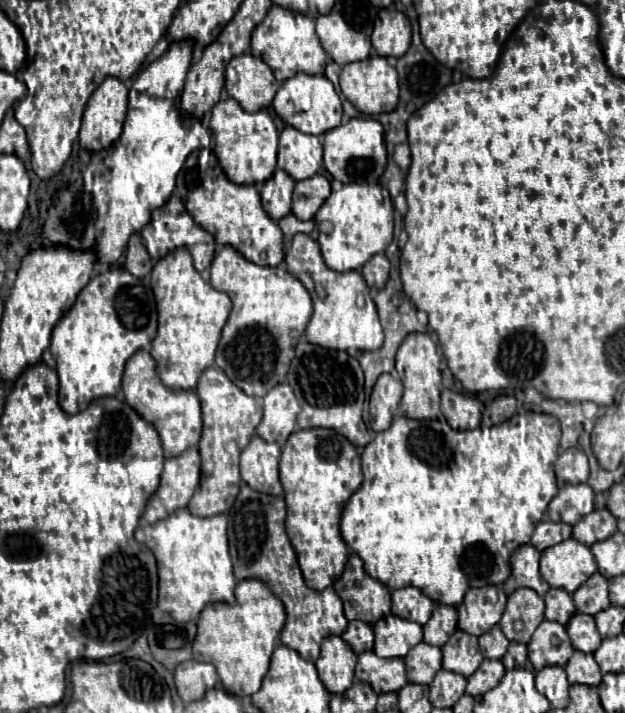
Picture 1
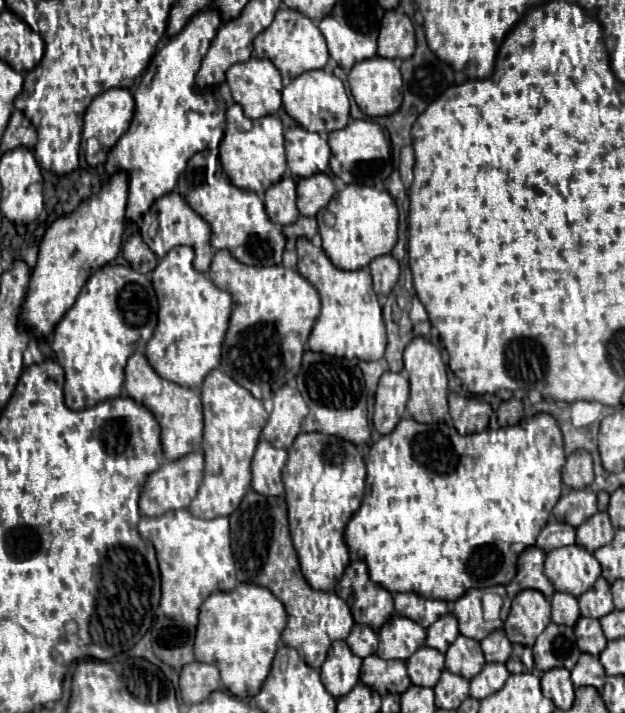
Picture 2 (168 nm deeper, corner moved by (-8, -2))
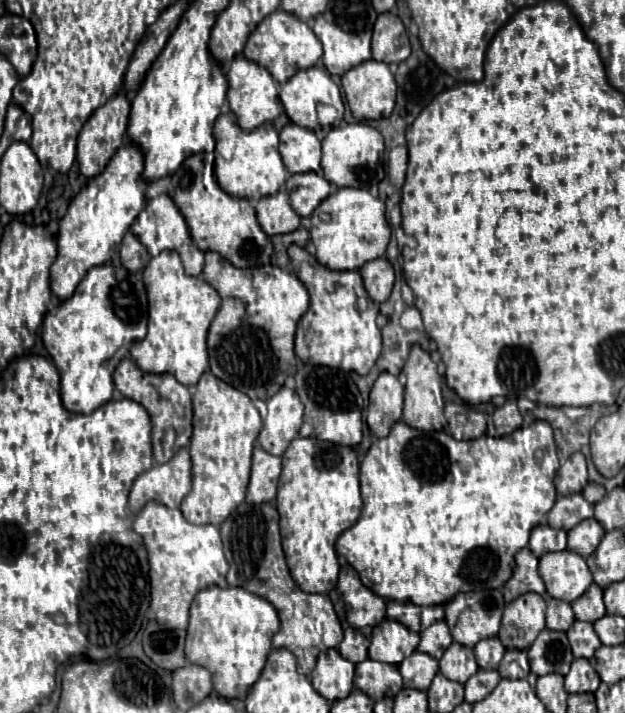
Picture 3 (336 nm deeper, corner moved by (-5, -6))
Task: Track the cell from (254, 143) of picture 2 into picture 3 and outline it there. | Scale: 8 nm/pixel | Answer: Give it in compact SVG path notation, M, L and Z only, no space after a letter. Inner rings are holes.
M232 112L218 116L214 124L214 138L216 138L216 164L214 164L214 174L224 192L230 192L232 196L246 198L246 200L260 200L262 196L270 196L278 192L286 178L288 172L282 164L280 152L278 152L278 132L270 122L244 132L236 116Z

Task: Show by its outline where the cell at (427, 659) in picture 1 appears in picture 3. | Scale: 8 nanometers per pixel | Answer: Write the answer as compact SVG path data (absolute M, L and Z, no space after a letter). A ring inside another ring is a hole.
M416 650L406 660L402 660L402 664L398 668L404 678L404 688L428 690L434 676L438 674L438 660Z

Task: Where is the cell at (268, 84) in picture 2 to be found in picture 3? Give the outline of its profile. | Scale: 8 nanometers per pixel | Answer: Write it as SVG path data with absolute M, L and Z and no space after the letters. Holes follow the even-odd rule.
M234 58L228 66L228 102L230 110L236 114L242 130L254 130L264 122L272 122L282 112L282 102L278 98L278 88L270 72L246 58Z

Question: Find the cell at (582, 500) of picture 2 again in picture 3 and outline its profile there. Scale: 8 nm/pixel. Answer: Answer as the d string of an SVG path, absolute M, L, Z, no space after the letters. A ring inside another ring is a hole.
M582 494L558 496L552 510L548 512L548 524L552 528L562 528L568 532L578 522L592 518L592 516L594 516L594 506L588 500L584 500Z

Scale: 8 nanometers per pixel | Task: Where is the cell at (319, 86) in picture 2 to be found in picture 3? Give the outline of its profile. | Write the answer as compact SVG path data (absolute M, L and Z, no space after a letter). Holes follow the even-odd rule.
M318 66L296 72L286 84L280 86L280 100L288 118L304 128L314 130L316 108L320 104L334 106L340 114L344 112L344 102L340 88L334 84L330 74Z

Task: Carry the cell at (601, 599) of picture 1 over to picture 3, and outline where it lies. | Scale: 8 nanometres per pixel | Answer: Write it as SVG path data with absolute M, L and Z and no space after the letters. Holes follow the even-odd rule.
M592 584L578 600L572 602L576 620L584 622L596 622L606 614L606 606L602 600L602 588L598 584Z

